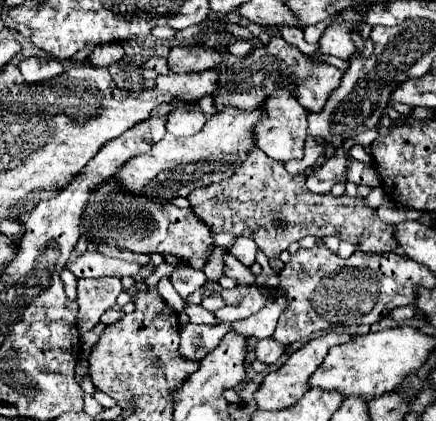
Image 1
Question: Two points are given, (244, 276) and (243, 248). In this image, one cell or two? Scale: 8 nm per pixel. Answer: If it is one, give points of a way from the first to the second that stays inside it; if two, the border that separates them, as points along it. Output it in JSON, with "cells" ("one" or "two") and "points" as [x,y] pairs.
{"cells":"two","points":[[229,252],[232,253],[232,255],[234,255],[234,257],[238,259],[240,263],[242,263],[242,265],[245,265],[247,268],[250,268]]}

